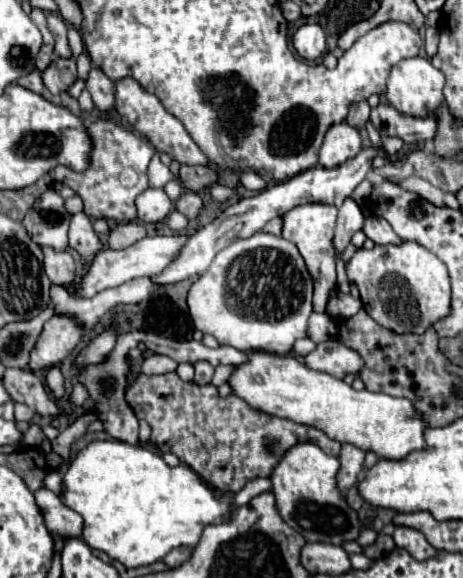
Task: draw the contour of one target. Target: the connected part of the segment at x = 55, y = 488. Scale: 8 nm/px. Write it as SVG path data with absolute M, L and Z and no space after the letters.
M48 472L48 474L44 476L44 486L46 486L48 490L60 494L60 490L62 490L62 474L60 474L60 472Z

